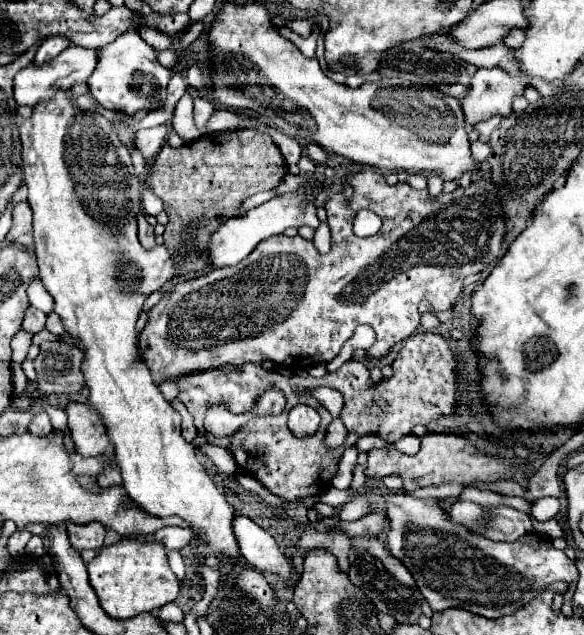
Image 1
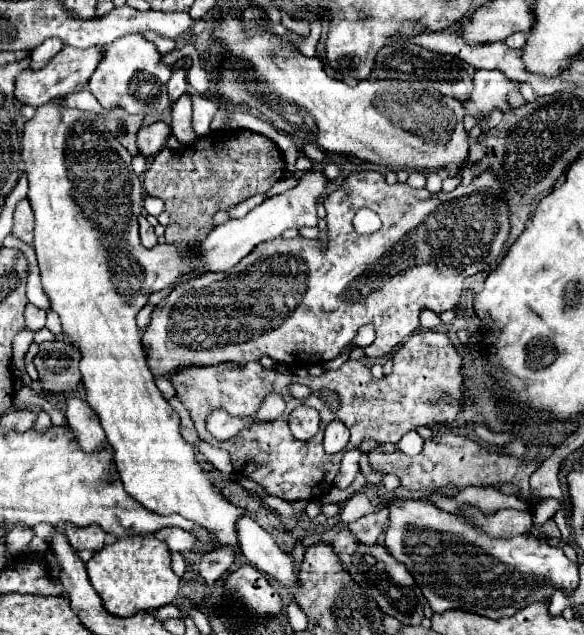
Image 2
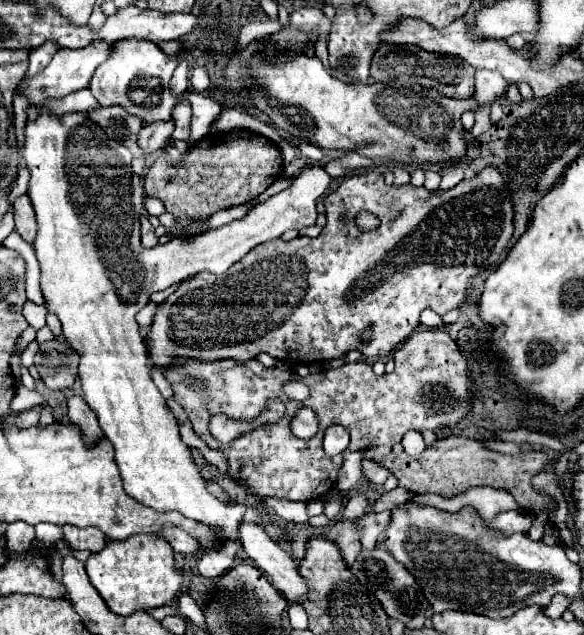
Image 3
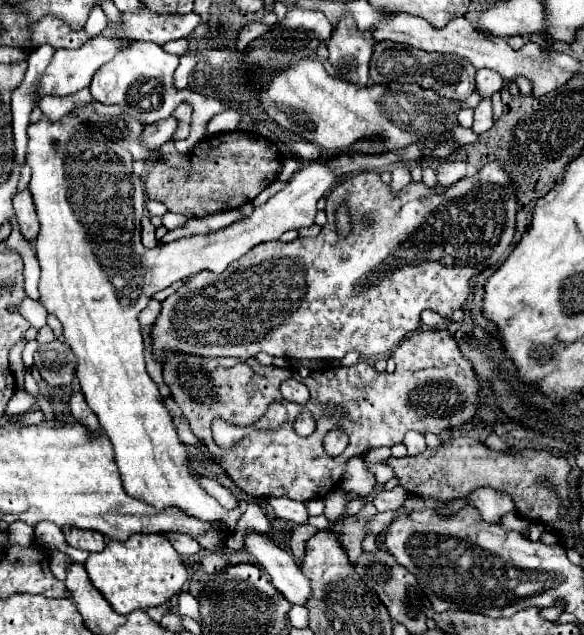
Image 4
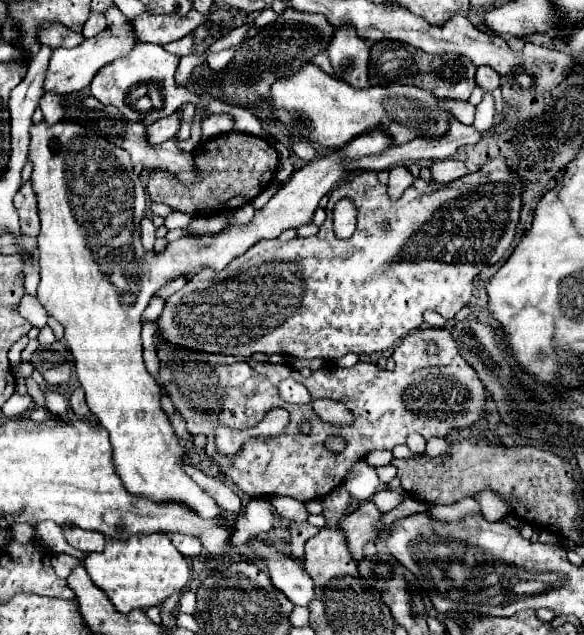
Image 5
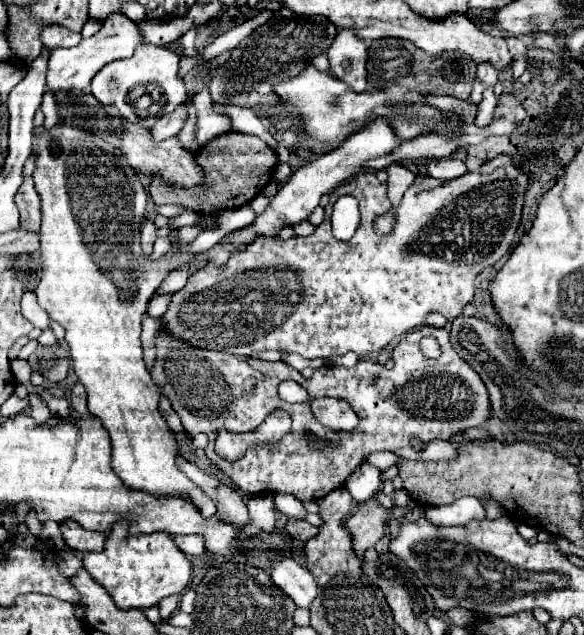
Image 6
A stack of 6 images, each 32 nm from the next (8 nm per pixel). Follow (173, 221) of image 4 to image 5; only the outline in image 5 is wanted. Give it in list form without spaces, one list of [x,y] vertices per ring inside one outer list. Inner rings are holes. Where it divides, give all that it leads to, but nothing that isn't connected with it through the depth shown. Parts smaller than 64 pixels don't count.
[[[172,212],[164,218],[164,226],[168,230],[174,230],[174,228],[186,228],[190,224],[192,216],[190,214],[182,214],[182,212]]]

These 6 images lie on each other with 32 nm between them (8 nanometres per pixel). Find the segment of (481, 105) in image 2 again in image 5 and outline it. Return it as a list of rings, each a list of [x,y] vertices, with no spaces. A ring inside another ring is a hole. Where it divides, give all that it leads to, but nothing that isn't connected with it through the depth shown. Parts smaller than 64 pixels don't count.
[[[478,68],[476,70],[476,84],[484,92],[492,92],[492,90],[496,90],[500,86],[500,76],[492,68]]]

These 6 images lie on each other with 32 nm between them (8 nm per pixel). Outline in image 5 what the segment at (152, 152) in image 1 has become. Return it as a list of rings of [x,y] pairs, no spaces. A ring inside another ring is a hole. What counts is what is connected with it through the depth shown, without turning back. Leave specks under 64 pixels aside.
[[[174,112],[172,116],[168,116],[168,118],[164,118],[164,120],[158,120],[156,124],[148,126],[148,128],[146,128],[146,140],[148,140],[152,146],[154,146],[154,144],[162,144],[162,142],[174,138],[176,132],[178,132],[178,128],[180,128],[180,118],[178,118],[178,114]]]

